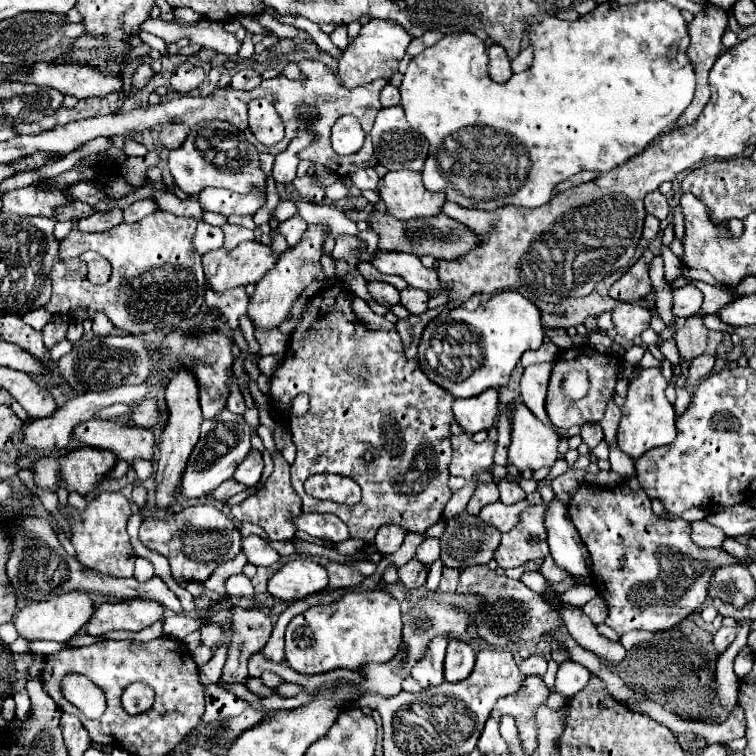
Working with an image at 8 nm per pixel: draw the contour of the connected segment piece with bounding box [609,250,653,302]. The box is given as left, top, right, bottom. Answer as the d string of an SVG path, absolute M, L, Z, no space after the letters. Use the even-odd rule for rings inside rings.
M645 250L645 254L621 276L621 280L611 286L609 294L621 302L643 300L647 292L651 292L651 280L649 280L651 260L653 260L653 252Z

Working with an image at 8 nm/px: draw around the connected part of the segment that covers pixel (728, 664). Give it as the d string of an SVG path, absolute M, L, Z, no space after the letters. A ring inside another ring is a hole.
M751 620L739 622L737 638L733 640L733 644L718 658L716 664L717 698L723 708L729 712L733 709L738 699L739 679L734 673L734 660L743 649L743 646L747 644L749 624L751 624Z

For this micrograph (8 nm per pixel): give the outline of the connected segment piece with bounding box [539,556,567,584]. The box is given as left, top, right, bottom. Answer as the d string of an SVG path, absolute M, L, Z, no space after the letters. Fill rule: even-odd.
M549 556L543 560L543 564L539 568L539 574L543 574L549 584L557 584L557 582L561 582L561 580L567 578L567 572L559 570L559 566L555 566L555 562Z

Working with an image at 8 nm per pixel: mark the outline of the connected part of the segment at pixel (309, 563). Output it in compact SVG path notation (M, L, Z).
M295 558L283 564L267 582L267 592L285 602L303 600L327 588L327 570L313 558Z

